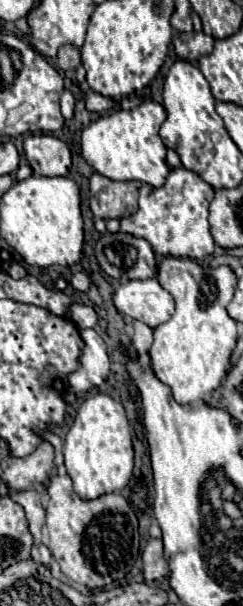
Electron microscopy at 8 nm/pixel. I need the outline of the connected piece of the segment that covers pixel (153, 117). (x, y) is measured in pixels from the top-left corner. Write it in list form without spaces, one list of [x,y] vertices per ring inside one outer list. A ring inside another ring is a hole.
[[[146,100],[132,110],[116,110],[94,120],[82,132],[80,148],[84,160],[102,176],[118,182],[138,180],[152,186],[162,186],[170,168],[166,164],[166,146],[158,136],[160,124],[166,120],[166,110],[154,100]]]

